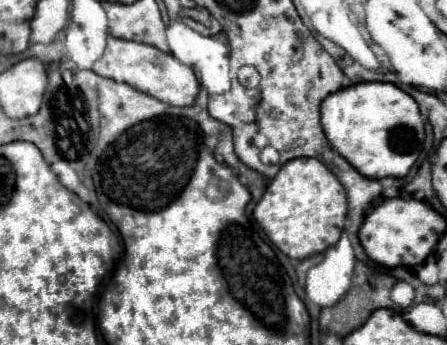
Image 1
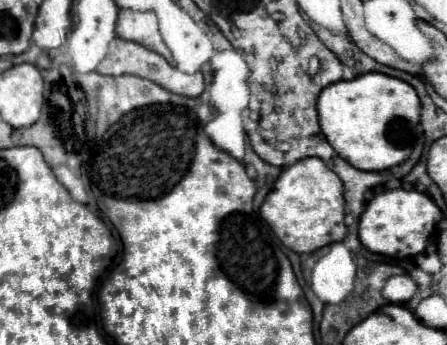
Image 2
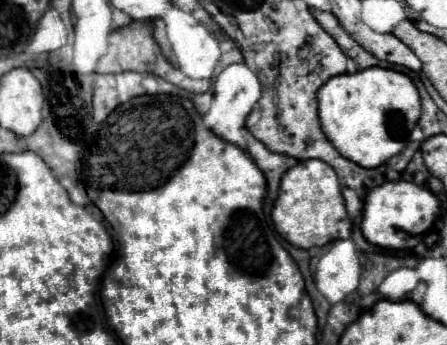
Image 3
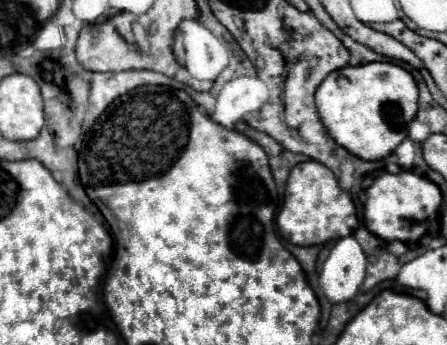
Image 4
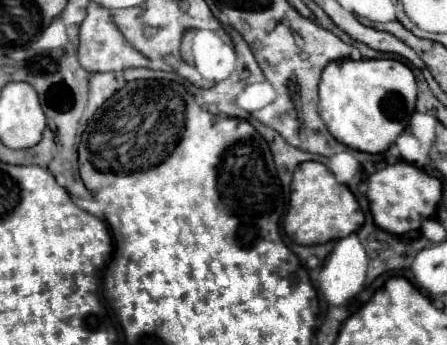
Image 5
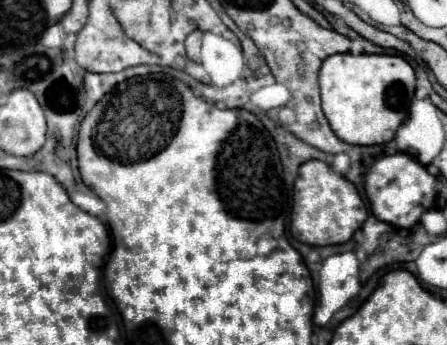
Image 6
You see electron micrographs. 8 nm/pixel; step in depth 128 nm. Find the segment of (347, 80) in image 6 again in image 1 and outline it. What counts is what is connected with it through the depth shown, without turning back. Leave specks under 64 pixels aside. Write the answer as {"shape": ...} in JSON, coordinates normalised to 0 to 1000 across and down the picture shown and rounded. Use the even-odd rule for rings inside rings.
{"shape":[[[805,238],[725,284],[720,371],[743,429],[810,510],[837,522],[864,510],[908,516],[935,464],[949,412],[949,348],[931,290],[890,249],[864,238]]]}

